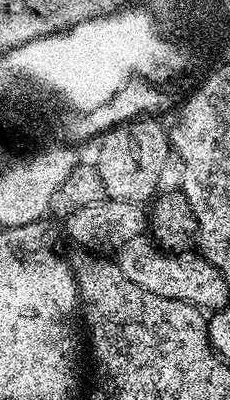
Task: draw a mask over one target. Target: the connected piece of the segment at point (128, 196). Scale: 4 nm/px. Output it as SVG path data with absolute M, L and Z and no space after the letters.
M157 118L131 119L100 135L95 167L108 199L144 205L158 195L159 173L171 155L171 136L153 119Z

